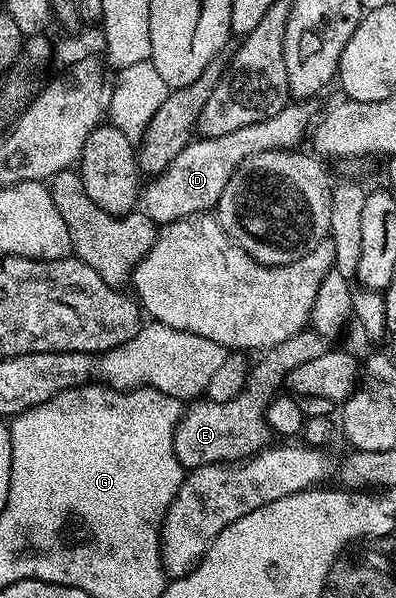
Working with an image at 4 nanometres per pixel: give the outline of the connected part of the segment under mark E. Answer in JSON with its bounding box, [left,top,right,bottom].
[173,331,328,470]

